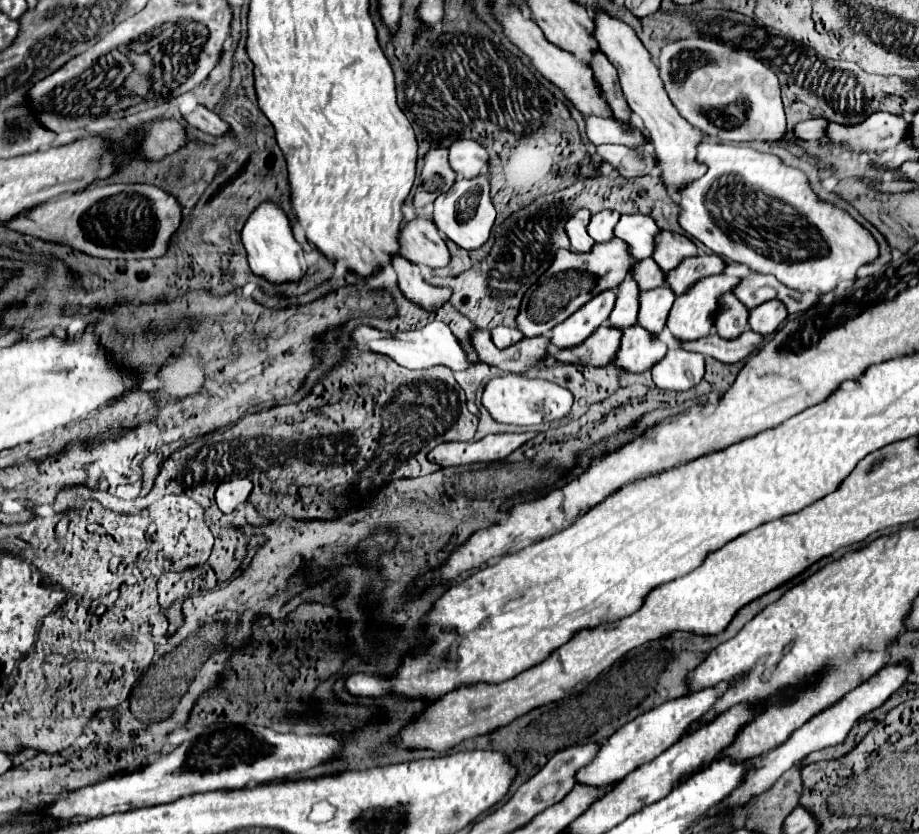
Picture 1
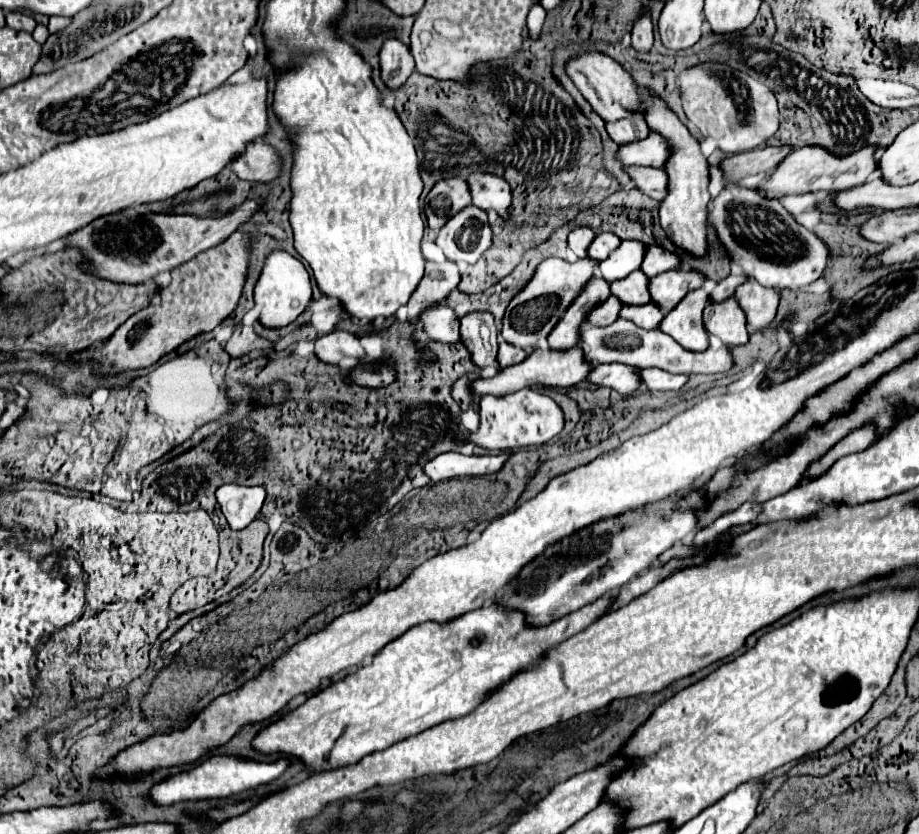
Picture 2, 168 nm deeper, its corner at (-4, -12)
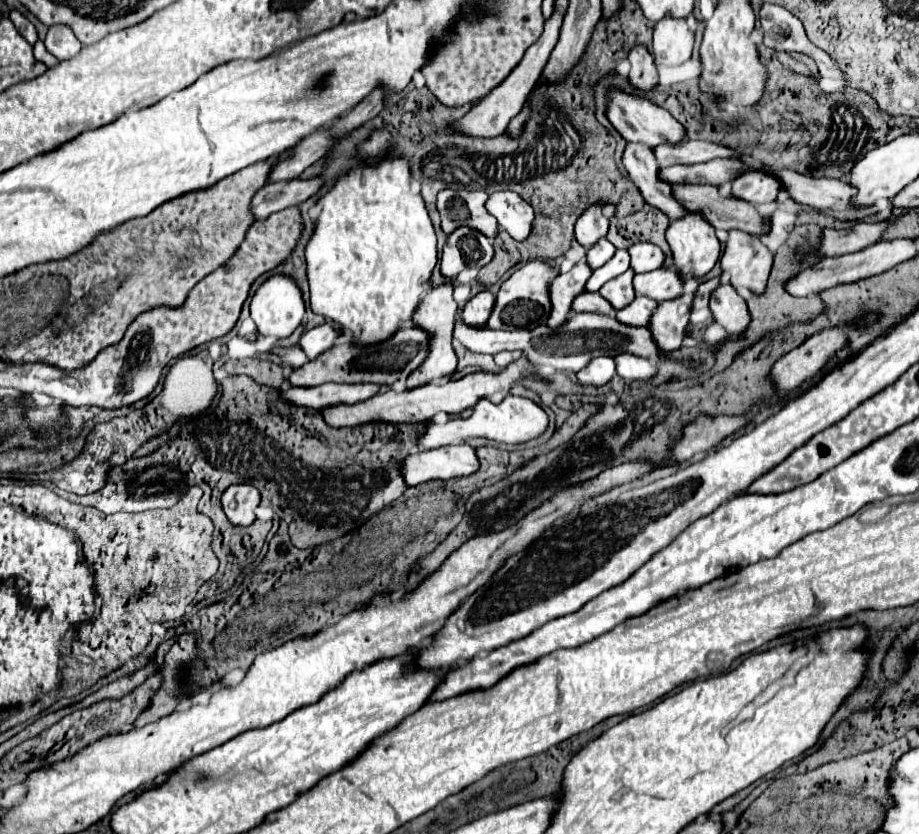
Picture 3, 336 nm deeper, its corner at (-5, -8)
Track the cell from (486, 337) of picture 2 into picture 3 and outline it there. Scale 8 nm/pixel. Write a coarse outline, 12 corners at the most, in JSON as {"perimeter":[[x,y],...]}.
{"perimeter":[[479,292],[461,312],[469,326],[485,326],[495,296]]}

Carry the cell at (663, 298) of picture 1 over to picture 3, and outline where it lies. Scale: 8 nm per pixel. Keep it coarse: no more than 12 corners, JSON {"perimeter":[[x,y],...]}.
{"perimeter":[[637,296],[617,310],[619,322],[649,326],[655,300]]}

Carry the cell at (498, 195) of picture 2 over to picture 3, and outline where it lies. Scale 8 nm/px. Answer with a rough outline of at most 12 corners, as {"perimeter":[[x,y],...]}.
{"perimeter":[[511,190],[485,208],[515,240],[529,236],[533,208]]}

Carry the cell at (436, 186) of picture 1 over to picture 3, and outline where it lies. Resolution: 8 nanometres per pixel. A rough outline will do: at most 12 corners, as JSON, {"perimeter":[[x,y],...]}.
{"perimeter":[[441,190],[437,212],[445,234],[459,226],[493,236],[487,192]]}

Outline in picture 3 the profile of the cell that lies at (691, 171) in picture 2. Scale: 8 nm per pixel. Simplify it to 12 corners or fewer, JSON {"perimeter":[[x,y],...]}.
{"perimeter":[[699,210],[671,220],[667,242],[683,274],[707,274],[721,252]]}

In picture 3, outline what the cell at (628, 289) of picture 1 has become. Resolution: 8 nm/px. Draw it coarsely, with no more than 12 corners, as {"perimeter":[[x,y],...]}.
{"perimeter":[[585,292],[573,302],[575,312],[613,314],[599,292]]}

